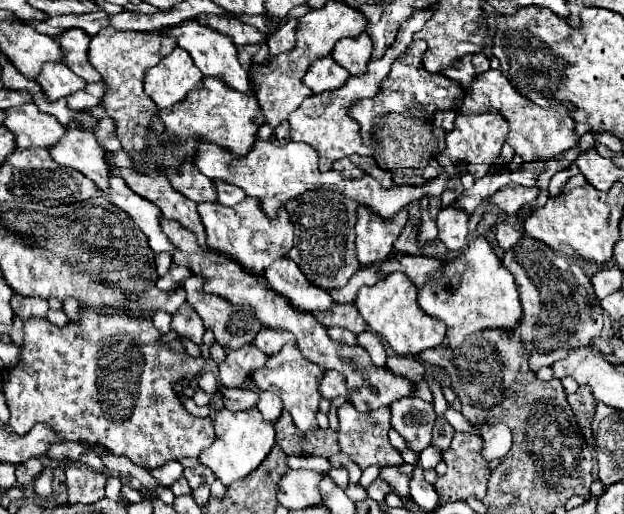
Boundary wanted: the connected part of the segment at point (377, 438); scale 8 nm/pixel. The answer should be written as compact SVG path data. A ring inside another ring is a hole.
M343 402L343 406L337 410L339 416L339 446L341 452L349 454L353 462L357 462L361 468L367 466L401 466L403 458L401 452L397 448L393 448L389 444L387 432L391 430L391 410L389 406L379 408L379 410L371 410L369 414L361 414L359 410L355 410L353 402Z

